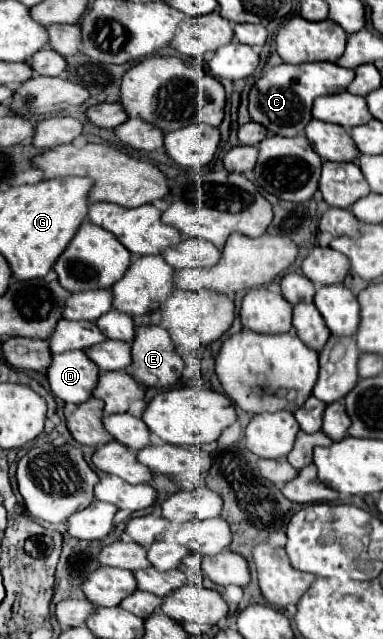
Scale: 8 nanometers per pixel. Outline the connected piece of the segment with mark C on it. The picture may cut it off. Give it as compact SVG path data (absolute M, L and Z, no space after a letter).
M300 63L300 65L276 65L268 69L250 89L248 93L248 111L250 119L264 125L268 131L282 135L282 137L296 137L298 133L304 133L304 127L312 119L312 103L320 95L330 93L342 93L346 91L346 85L354 79L354 71L342 69L336 63Z

